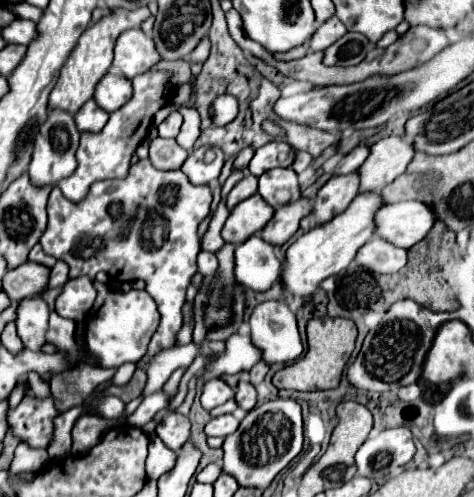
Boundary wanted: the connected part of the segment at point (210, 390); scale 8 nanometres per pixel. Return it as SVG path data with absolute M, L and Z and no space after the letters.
M214 378L202 390L202 408L204 410L212 410L212 408L224 404L226 400L230 400L232 396L234 396L232 388L224 380Z

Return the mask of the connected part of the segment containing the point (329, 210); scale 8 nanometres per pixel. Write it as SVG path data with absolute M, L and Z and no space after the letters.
M350 172L344 176L330 178L318 192L314 200L314 218L316 224L324 224L326 220L332 220L336 214L344 212L352 198L358 194L360 176L358 172Z

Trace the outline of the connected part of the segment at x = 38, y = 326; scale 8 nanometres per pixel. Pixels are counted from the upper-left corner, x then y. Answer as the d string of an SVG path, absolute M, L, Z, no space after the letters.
M40 296L20 300L16 326L18 326L18 336L24 348L30 348L32 352L40 352L40 348L46 344L48 314L50 310Z

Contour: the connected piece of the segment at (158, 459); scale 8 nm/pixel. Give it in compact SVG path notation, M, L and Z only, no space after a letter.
M152 438L150 448L148 448L148 458L146 458L148 478L158 480L162 474L170 472L174 464L176 464L176 452L168 450L160 438Z

